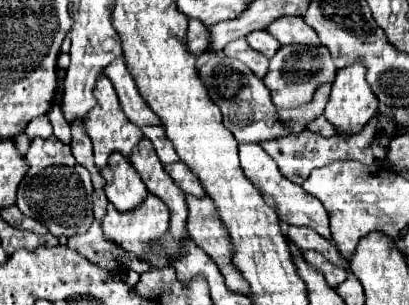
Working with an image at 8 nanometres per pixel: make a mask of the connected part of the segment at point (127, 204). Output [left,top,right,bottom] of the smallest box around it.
[100,153,148,211]

